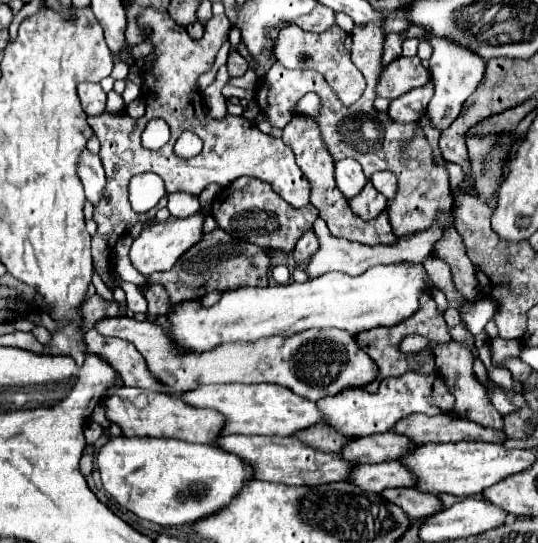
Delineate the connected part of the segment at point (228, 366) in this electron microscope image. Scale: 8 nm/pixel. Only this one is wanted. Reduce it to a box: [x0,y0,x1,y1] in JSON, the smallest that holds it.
[94,317,378,401]

